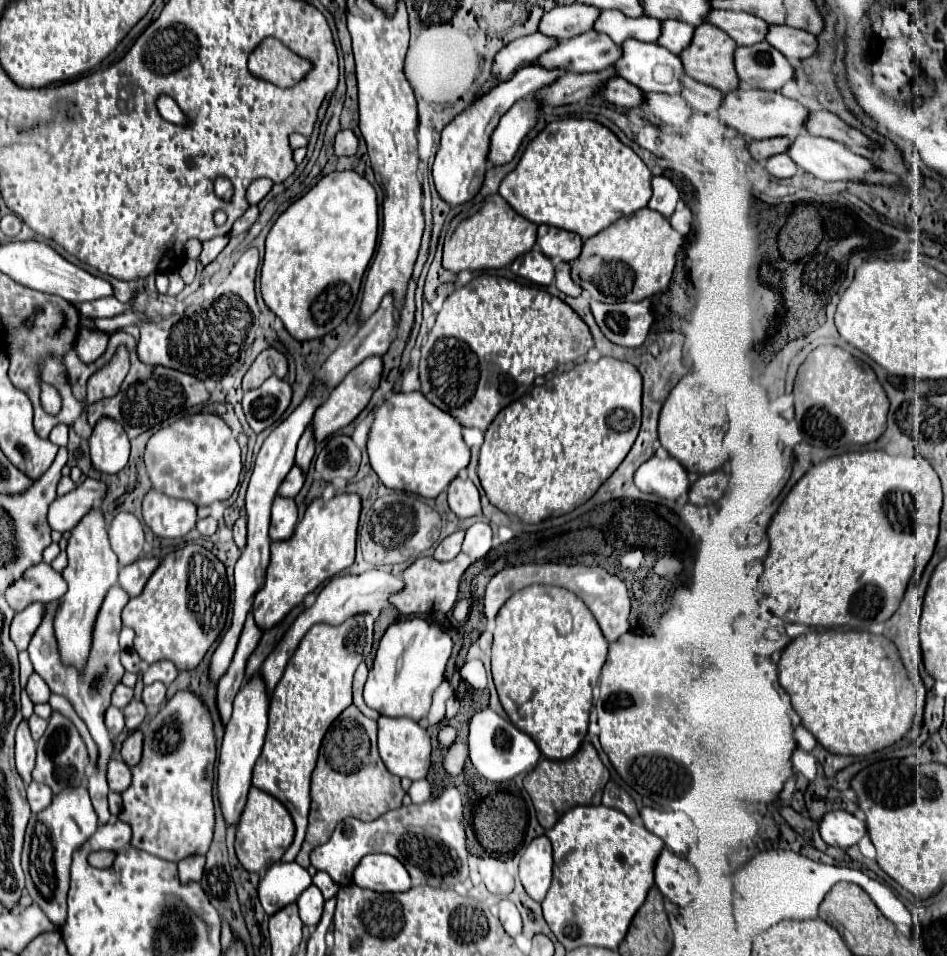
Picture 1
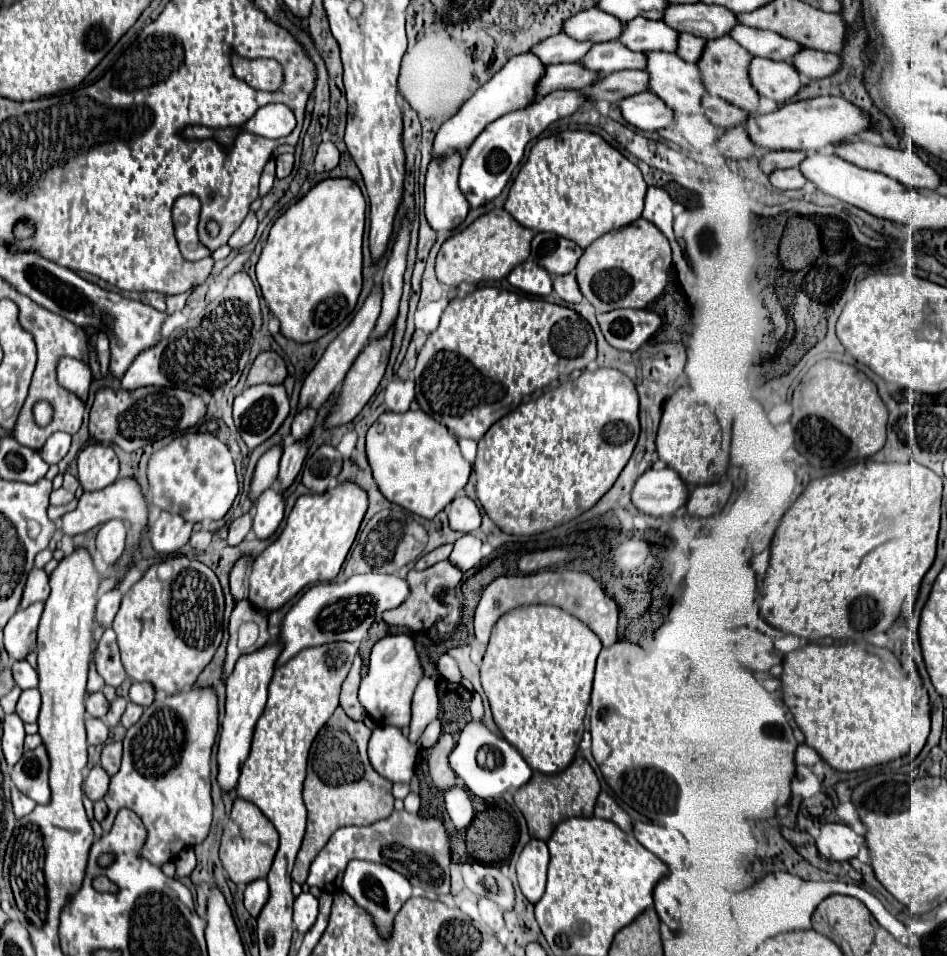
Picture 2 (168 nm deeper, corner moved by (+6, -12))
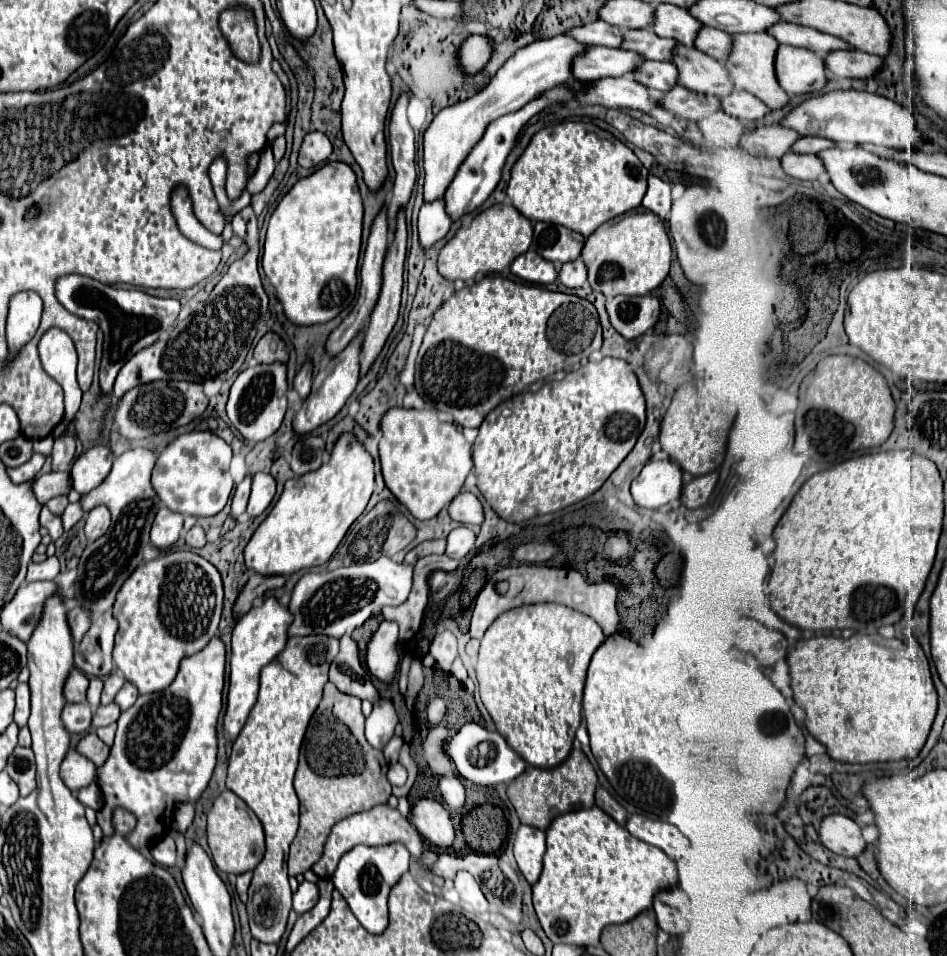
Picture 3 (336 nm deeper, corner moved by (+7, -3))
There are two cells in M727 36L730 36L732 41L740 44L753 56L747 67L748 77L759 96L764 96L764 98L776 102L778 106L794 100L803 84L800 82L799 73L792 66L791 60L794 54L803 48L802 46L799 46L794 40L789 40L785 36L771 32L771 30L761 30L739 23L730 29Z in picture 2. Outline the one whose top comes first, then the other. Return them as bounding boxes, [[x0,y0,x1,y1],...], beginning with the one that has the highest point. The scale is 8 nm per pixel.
[[727,23,803,62],[747,57,803,106]]

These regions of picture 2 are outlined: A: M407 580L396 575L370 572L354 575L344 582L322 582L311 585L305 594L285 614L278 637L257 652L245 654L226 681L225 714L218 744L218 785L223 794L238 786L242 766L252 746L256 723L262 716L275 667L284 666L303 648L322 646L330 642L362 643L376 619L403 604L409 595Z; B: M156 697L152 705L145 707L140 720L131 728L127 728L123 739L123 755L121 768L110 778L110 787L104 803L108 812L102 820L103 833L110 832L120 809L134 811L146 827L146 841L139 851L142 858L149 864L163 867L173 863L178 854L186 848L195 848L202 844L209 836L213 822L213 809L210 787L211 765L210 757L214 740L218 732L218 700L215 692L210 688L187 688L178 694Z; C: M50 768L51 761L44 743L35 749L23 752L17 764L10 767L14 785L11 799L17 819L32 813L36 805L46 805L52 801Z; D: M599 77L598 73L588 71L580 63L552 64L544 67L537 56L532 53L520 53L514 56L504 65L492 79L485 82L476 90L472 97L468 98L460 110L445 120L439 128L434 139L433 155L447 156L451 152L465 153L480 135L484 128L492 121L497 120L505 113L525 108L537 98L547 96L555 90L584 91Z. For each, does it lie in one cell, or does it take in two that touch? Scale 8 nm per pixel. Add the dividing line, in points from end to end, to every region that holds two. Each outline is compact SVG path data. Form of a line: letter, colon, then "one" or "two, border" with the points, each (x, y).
A: two, border (275, 639), (280, 645), (279, 654), (274, 662), (275, 666)
B: one
C: two, border (14, 785), (25, 794), (36, 804)
D: two, border (545, 67), (543, 74), (535, 82), (535, 98)

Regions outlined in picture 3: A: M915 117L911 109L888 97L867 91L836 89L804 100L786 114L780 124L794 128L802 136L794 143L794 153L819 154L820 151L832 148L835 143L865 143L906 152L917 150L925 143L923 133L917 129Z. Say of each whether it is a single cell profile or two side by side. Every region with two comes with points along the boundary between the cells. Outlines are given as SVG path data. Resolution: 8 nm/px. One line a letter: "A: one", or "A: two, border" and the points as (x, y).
A: two, border (802, 136), (821, 135), (829, 138), (834, 143)

